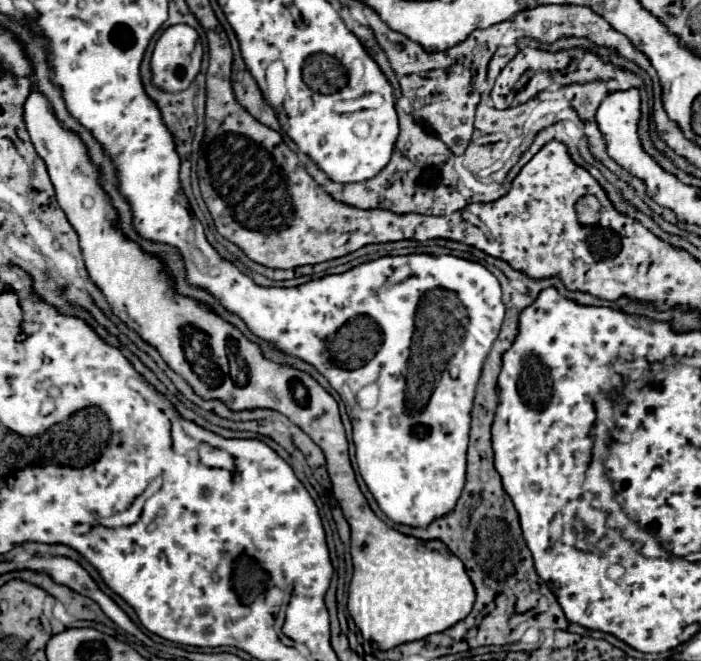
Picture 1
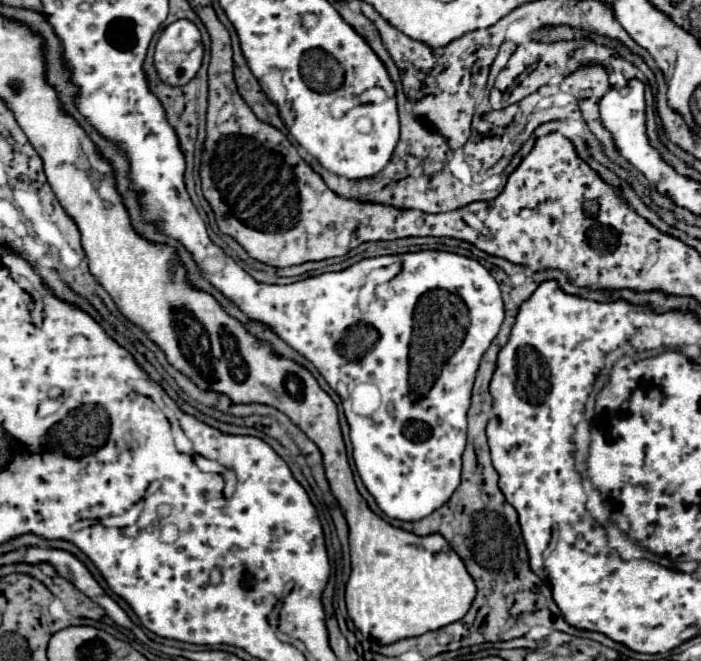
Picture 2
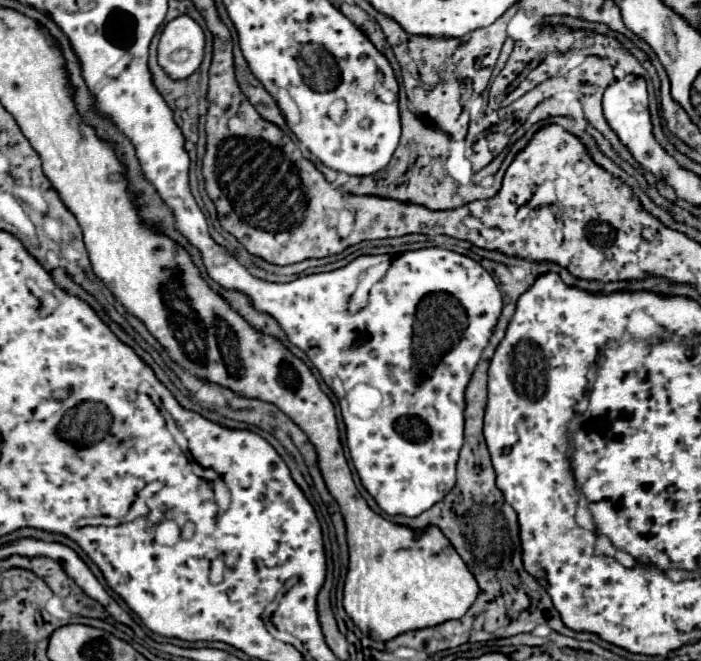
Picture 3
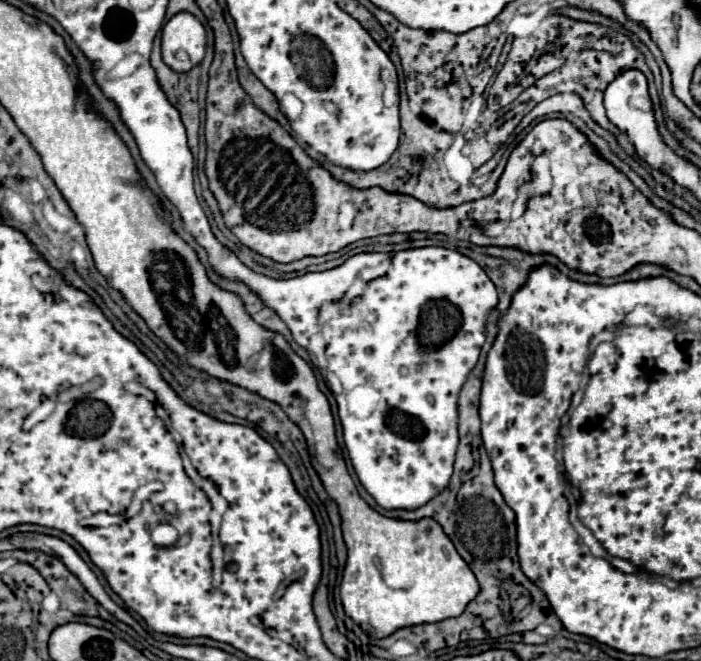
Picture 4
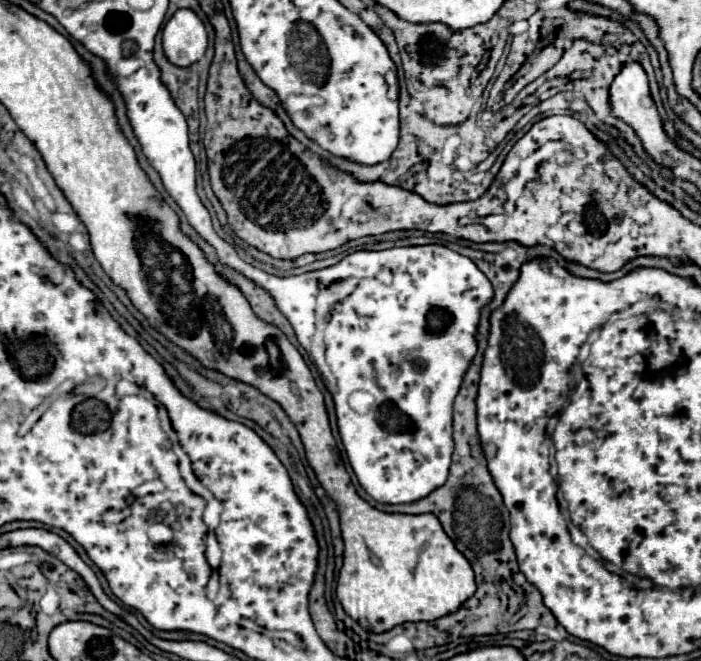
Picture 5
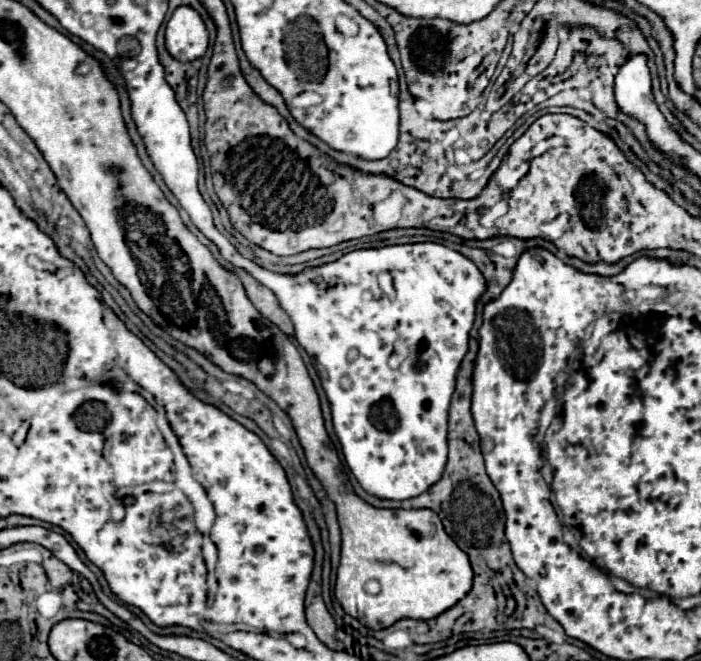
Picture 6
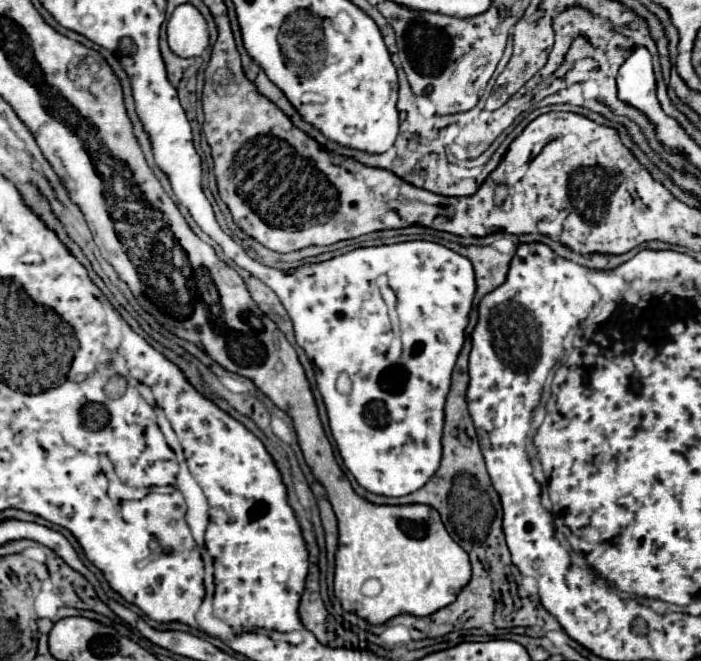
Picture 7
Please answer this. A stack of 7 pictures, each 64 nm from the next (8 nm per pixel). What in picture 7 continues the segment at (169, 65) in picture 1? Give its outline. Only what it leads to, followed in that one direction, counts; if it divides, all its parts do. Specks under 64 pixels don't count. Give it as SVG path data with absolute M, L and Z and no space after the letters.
M180 4L168 20L168 46L180 58L200 56L208 46L208 28L192 4Z

